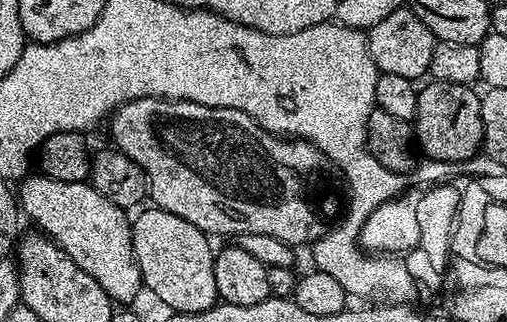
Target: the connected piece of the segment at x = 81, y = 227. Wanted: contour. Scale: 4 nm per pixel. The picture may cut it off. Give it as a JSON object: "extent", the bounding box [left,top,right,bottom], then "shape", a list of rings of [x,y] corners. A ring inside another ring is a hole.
{"extent":[17,174,143,301],"shape":[[[31,174],[18,185],[17,200],[22,215],[26,219],[28,216],[38,231],[52,237],[59,248],[65,250],[65,254],[69,254],[81,270],[85,270],[85,274],[92,276],[110,294],[112,301],[131,300],[141,292],[143,279],[133,250],[132,221],[124,209],[109,202],[109,198],[105,198],[105,194],[101,194],[90,182],[57,182],[42,174]]]}

